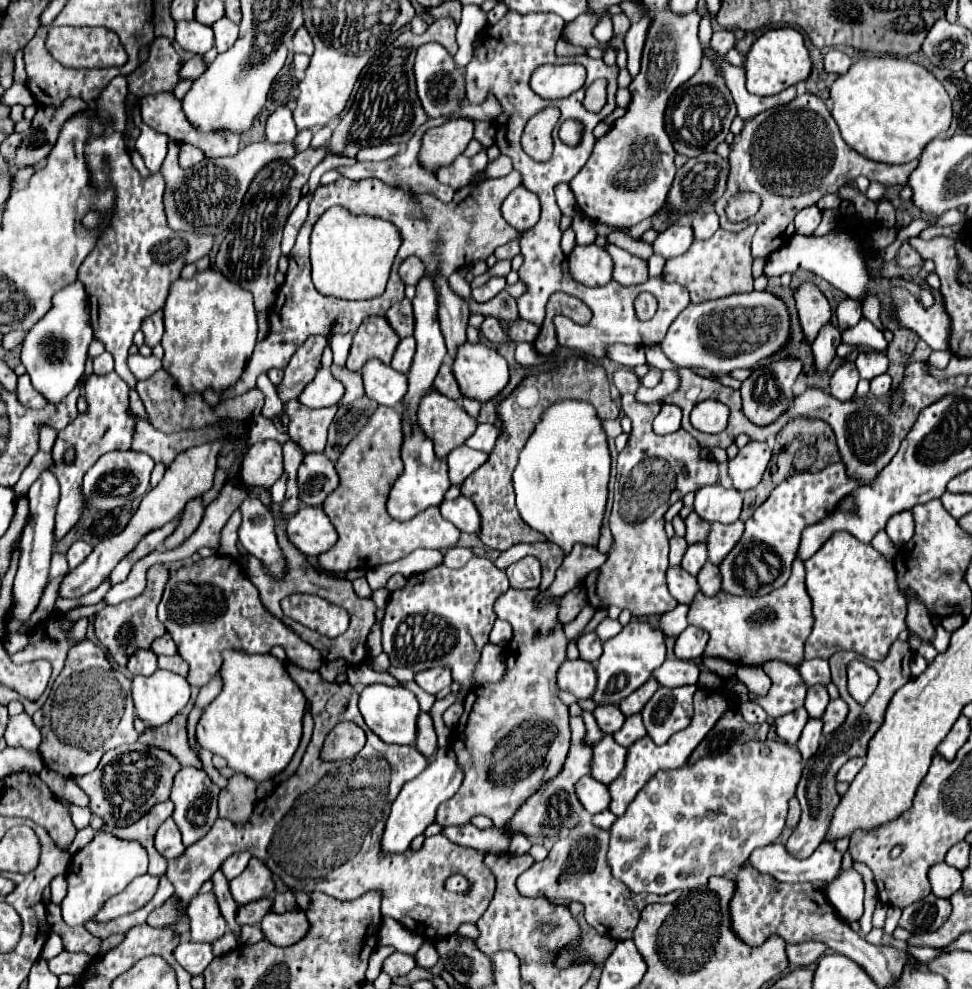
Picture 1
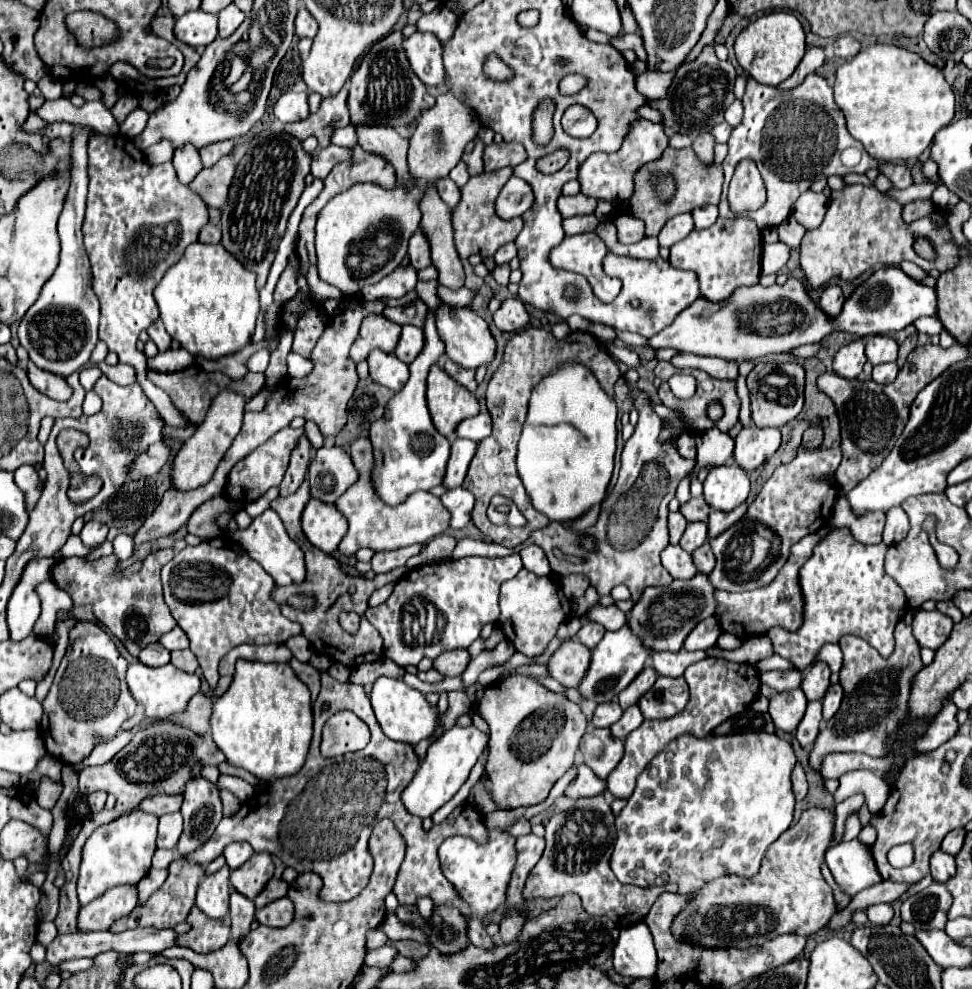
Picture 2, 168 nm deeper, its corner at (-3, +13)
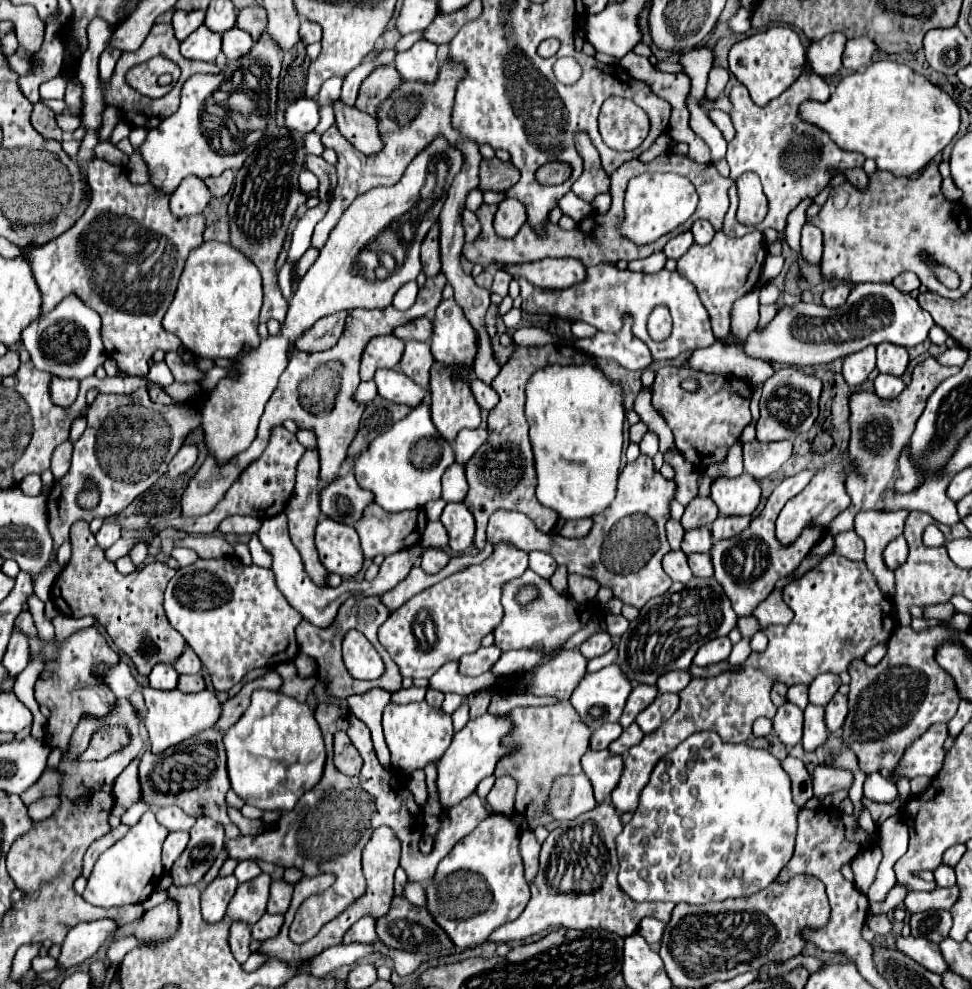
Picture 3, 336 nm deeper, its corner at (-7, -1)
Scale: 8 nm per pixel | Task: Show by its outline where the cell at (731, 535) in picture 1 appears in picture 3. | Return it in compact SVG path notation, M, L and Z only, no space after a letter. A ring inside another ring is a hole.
M737 515L737 517L717 517L715 523L711 525L711 533L715 541L723 541L723 539L731 539L735 535L739 535L741 531L745 531L751 523L749 515Z

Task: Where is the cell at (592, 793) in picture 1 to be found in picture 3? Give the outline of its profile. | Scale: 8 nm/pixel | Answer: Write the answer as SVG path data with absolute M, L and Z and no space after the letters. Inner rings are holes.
M585 773L557 779L547 803L549 815L559 821L575 819L593 807L597 807L597 801L593 799L593 787Z

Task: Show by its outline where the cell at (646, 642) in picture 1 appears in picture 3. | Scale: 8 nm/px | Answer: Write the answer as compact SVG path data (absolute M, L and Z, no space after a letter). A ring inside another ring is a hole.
M611 663L601 671L587 673L583 677L583 681L577 685L577 689L571 695L571 705L581 715L583 723L587 723L591 729L597 729L607 721L619 721L631 691L633 685L629 683L629 679L625 679L625 675L621 675L621 667L617 667L617 663Z

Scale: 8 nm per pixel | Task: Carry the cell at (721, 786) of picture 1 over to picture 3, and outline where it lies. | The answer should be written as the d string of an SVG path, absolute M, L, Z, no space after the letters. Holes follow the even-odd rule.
M713 731L695 733L677 749L669 751L651 773L649 783L641 791L639 807L633 813L633 819L623 827L617 837L617 853L619 853L619 885L633 901L673 901L673 903L709 903L709 901L725 901L729 897L747 897L761 889L765 889L771 881L777 879L779 871L789 863L795 847L795 833L797 833L797 815L799 807L791 799L791 779L781 767L781 761L775 759L765 749L755 749L747 743L731 745L719 739Z

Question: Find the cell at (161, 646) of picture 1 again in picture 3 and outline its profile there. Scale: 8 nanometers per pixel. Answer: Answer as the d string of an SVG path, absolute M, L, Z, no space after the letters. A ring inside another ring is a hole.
M185 647L185 651L181 653L181 657L173 663L177 673L199 673L201 671L201 661L199 657L193 653L191 647Z

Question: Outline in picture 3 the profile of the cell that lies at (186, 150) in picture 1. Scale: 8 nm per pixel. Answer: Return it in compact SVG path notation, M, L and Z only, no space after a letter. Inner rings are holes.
M189 175L181 181L177 191L171 195L171 211L177 217L195 215L201 213L211 201L209 189L205 187L203 179L197 179L195 175Z

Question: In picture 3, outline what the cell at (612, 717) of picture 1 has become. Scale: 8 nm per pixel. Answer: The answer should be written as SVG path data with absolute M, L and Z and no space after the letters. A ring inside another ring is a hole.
M605 723L605 727L599 727L591 737L591 749L607 749L611 741L615 741L621 735L623 727L619 723Z

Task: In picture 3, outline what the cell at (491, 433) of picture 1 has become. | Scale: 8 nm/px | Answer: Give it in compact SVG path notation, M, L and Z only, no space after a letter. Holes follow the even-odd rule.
M485 427L459 431L459 435L457 435L455 443L453 443L455 461L457 461L457 463L467 463L487 439L489 439L489 431L487 431Z

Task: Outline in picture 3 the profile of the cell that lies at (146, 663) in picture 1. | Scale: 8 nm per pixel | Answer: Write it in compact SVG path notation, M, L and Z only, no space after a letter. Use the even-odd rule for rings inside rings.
M161 663L161 665L155 665L153 671L149 673L149 685L153 689L161 689L161 691L169 691L169 689L175 689L177 687L177 671L173 669L171 663Z

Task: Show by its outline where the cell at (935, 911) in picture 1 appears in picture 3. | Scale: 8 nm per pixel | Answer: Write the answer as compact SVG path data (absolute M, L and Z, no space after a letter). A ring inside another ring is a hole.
M923 911L911 915L911 935L925 937L933 943L941 943L941 939L949 937L949 929L953 919L949 911Z

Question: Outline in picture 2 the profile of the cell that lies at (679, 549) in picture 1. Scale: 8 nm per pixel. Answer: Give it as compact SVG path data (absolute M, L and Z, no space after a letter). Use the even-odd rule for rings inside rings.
M677 511L677 513L669 513L669 535L671 535L671 543L679 543L683 531L685 531L685 517Z

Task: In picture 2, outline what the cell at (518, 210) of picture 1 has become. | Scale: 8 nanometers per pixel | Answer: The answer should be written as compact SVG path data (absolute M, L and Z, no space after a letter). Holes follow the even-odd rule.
M511 177L495 201L495 213L501 219L509 221L513 217L521 217L525 211L529 211L531 205L533 205L533 191L529 189L529 185L525 185L525 181L517 177Z

